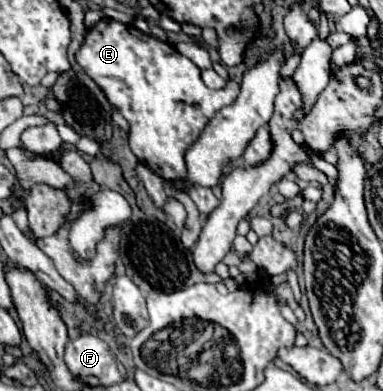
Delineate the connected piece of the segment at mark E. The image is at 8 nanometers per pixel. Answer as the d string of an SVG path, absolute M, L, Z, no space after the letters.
M104 17L96 27L92 27L86 33L82 47L76 53L76 61L102 87L102 91L106 93L110 103L128 121L128 125L130 125L128 139L130 139L132 153L138 157L138 161L142 165L146 165L150 171L154 171L156 175L160 175L166 181L182 179L182 175L186 175L184 155L186 155L190 143L194 143L194 139L198 139L198 135L202 133L202 127L206 127L206 123L224 105L234 103L234 99L238 97L238 91L240 91L240 85L234 79L228 79L224 89L206 87L204 81L200 79L200 69L188 57L180 55L170 43L164 43L164 41L140 31L134 25L124 25L124 23L118 23L108 17Z

